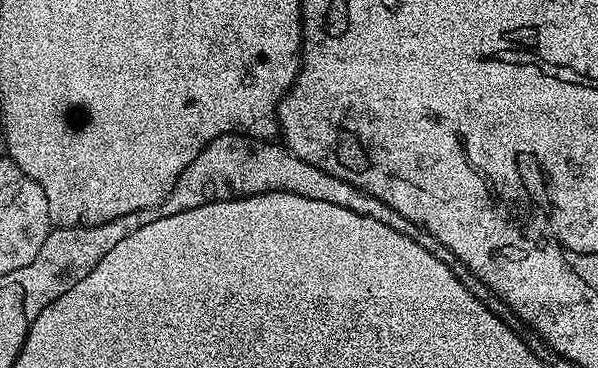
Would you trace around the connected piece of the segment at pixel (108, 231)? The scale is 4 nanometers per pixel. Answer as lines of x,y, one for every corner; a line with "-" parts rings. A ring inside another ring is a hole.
150,207
147,211
129,213
120,219
114,219
112,223
102,223
99,227
55,227
48,233
45,243
41,246
43,255
37,255
29,263
29,271
25,273
25,265
17,269
17,275
27,275
27,281
43,281
43,275
37,273
59,273
61,275
61,291
63,288
73,285
76,281
87,281
89,278
94,283
99,283
99,271
95,268
95,255
103,259
103,251
107,251
107,243
119,243
119,235
123,231
139,231
143,223
151,223
151,219
159,219
159,208

